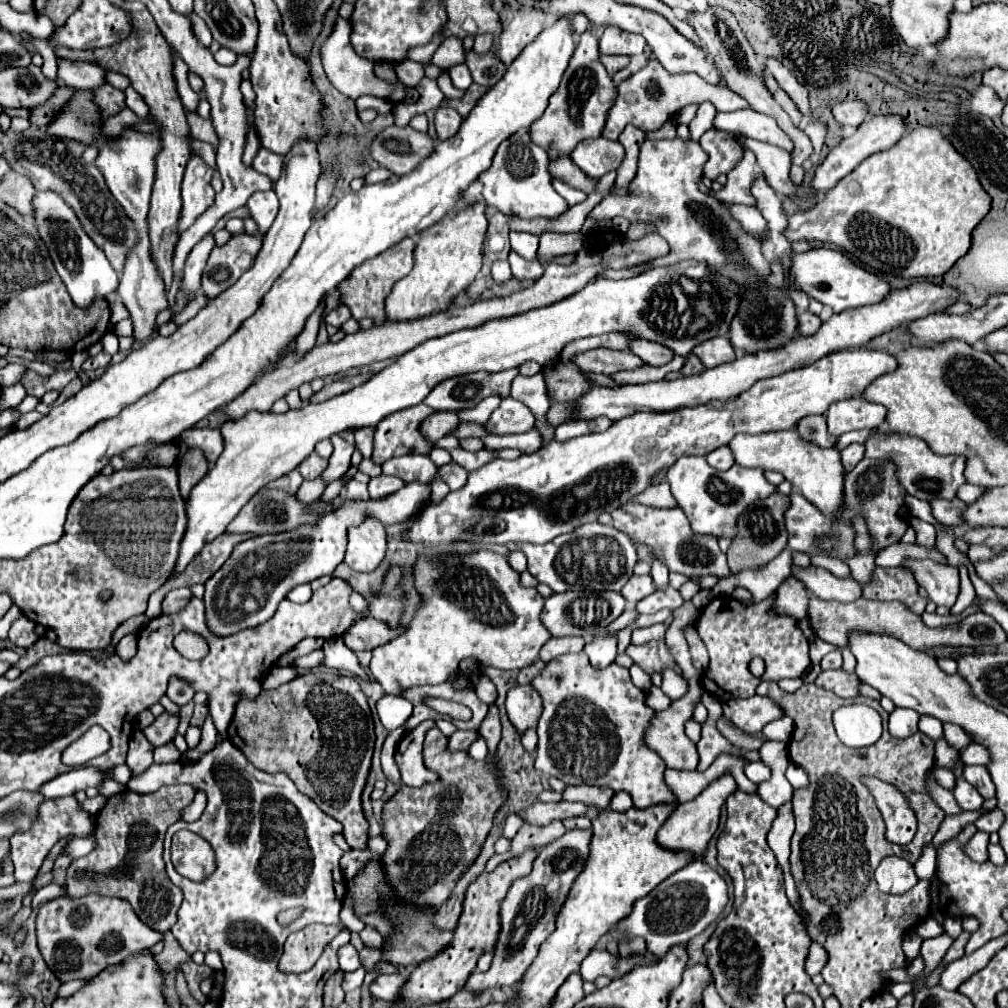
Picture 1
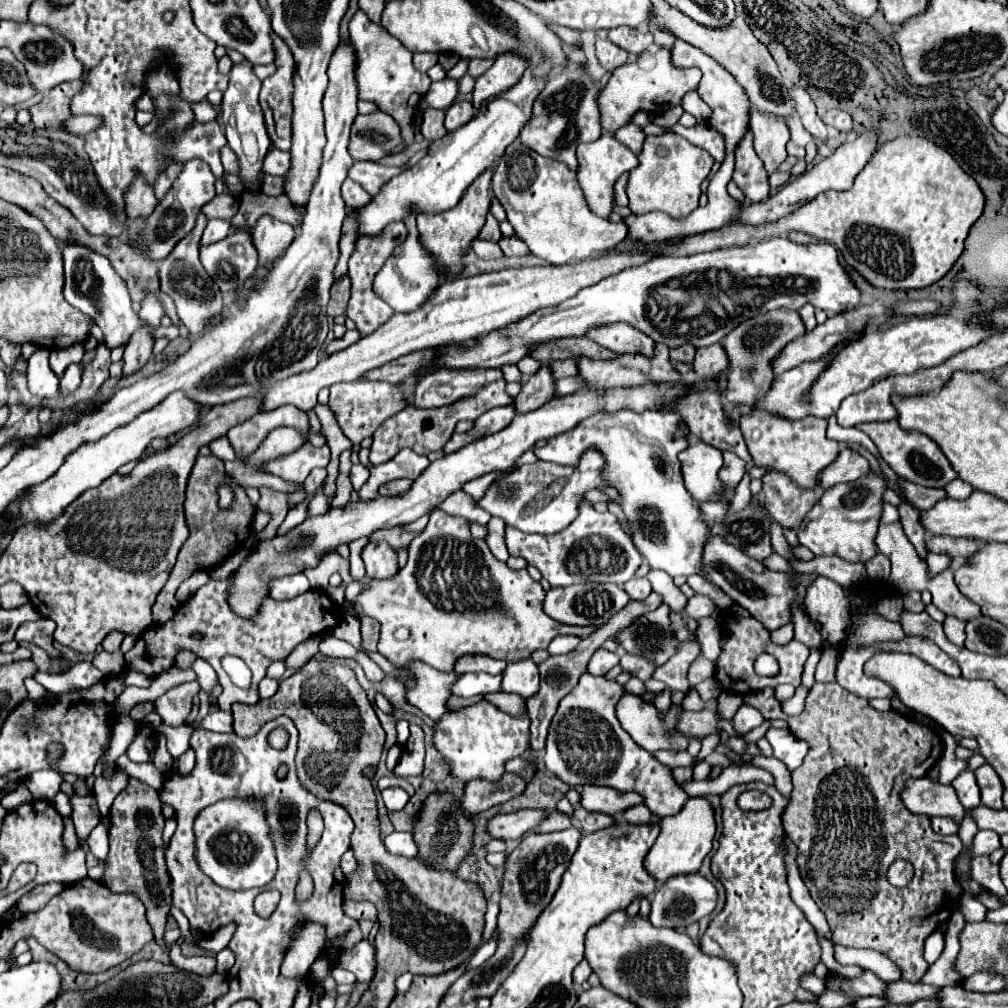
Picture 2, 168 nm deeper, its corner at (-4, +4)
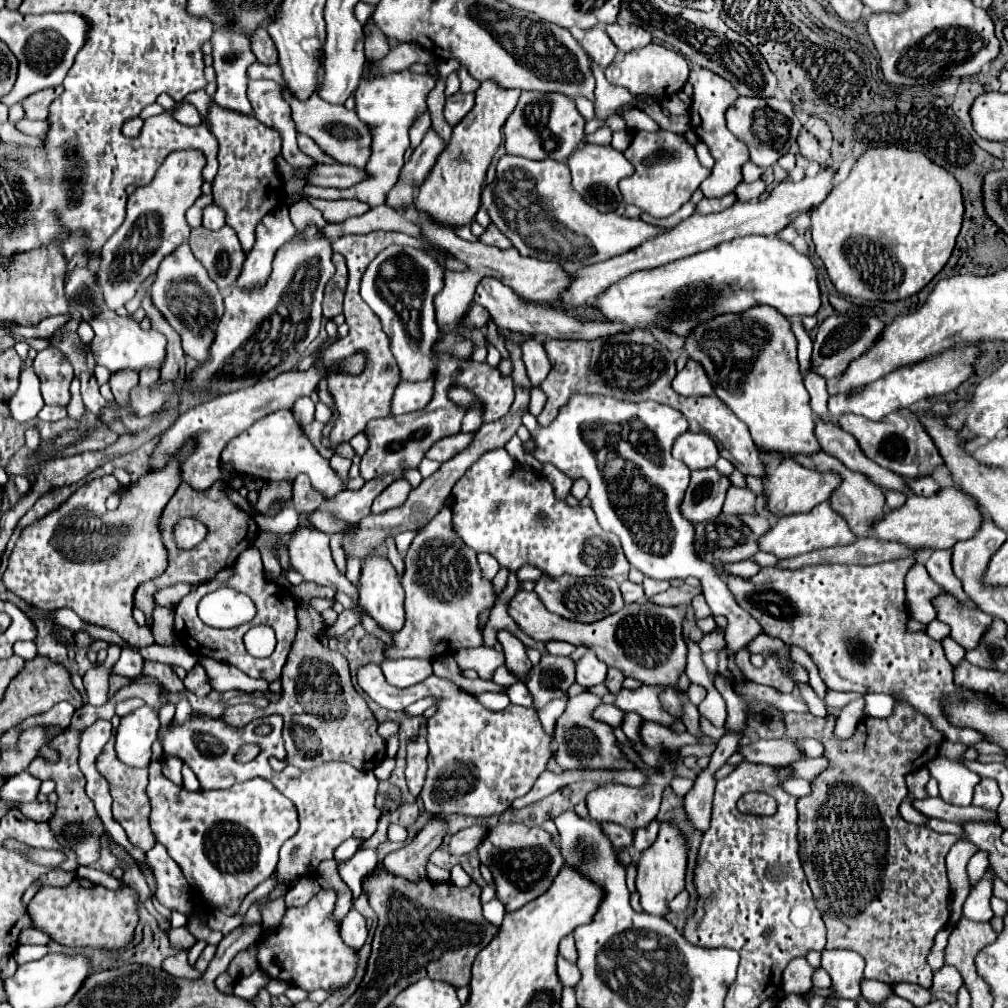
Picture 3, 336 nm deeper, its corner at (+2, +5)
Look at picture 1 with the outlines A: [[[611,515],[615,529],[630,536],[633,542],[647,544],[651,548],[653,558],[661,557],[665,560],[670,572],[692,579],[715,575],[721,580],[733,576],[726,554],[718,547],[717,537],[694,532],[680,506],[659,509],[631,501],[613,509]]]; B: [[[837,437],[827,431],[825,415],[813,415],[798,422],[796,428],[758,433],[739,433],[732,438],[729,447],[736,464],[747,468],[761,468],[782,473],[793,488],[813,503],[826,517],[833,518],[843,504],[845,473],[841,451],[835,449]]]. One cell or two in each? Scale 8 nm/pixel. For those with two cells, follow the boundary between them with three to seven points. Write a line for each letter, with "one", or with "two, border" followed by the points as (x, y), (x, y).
A: one
B: two, border (795, 428), (803, 439), (809, 439), (822, 447), (834, 448)

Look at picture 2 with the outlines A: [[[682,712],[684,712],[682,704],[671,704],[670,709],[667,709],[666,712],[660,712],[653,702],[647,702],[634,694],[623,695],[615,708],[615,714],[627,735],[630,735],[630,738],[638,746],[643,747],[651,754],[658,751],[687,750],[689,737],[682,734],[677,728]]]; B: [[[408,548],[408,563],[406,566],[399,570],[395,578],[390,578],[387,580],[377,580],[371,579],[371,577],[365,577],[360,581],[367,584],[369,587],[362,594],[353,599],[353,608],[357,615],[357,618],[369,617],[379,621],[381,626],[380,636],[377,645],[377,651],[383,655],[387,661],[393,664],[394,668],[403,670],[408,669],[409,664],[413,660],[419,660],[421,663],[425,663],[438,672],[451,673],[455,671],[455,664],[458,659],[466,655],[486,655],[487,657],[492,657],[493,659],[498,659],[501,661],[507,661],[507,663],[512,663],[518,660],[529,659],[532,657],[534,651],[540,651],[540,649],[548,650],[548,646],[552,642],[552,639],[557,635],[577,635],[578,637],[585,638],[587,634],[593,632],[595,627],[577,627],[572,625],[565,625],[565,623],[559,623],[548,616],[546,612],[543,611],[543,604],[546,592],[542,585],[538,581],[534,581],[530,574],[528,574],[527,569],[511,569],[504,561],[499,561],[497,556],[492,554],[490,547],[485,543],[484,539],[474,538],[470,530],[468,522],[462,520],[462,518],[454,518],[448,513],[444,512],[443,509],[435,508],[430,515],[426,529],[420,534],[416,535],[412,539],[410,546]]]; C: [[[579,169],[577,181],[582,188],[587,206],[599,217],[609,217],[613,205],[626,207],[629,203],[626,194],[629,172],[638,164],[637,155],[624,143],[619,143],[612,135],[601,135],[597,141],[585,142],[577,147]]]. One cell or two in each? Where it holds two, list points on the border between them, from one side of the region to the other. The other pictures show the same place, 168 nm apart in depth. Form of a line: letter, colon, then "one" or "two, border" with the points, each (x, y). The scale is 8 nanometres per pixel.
A: one
B: one
C: two, border (628, 172), (626, 171), (612, 187), (613, 204)

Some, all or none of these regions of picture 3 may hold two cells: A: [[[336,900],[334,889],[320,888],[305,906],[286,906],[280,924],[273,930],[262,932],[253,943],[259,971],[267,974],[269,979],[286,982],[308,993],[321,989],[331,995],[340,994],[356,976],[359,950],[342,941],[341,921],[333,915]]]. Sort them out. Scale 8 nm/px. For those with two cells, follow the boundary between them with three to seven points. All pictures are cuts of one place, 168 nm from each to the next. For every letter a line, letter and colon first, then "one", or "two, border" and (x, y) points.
A: one

